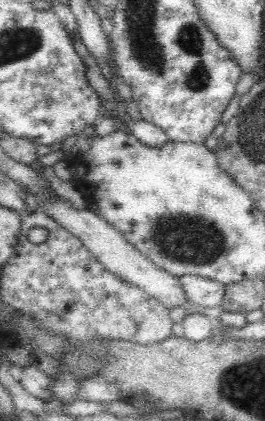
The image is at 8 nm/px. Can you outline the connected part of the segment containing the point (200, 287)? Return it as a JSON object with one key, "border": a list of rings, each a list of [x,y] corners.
{"border":[[[193,274],[178,276],[178,278],[183,286],[183,292],[187,294],[187,301],[203,307],[218,307],[223,301],[227,285]]]}

